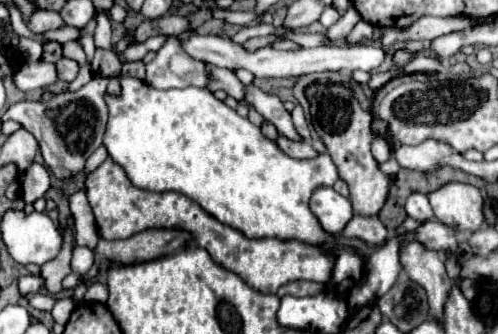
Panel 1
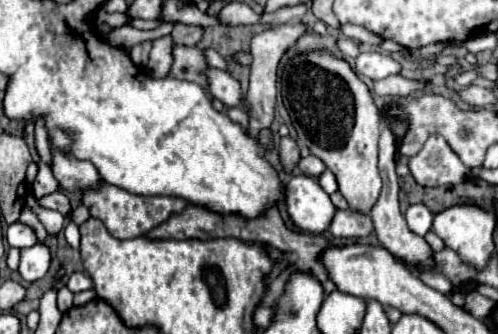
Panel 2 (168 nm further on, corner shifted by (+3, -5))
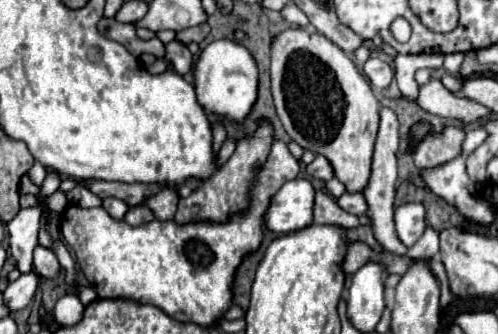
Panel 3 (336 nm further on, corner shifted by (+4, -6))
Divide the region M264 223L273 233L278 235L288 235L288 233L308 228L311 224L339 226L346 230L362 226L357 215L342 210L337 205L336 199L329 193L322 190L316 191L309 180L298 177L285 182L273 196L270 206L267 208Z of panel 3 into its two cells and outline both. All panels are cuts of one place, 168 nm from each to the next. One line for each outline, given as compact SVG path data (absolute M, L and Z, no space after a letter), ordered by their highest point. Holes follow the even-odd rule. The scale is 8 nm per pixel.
M305 178L285 182L267 208L264 223L278 235L288 235L314 224L316 190Z
M322 190L316 191L313 214L313 222L318 225L339 226L346 230L362 226L356 214L342 210L336 199Z

